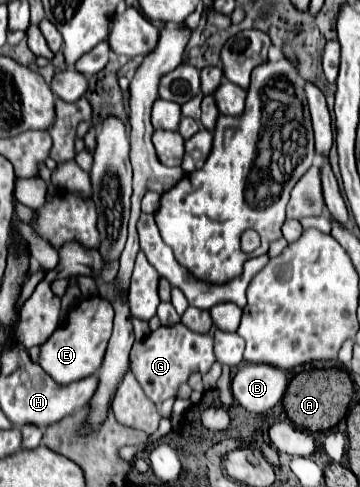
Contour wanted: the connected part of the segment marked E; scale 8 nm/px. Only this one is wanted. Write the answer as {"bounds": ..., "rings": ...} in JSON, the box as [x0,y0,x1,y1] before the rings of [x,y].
{"bounds":[39,297,113,385],"rings":[[[91,297],[81,301],[77,307],[69,311],[69,321],[61,325],[49,339],[47,343],[41,345],[41,357],[39,365],[53,377],[57,383],[67,385],[79,379],[85,379],[101,367],[107,341],[111,337],[113,329],[113,307],[109,301],[101,297]]]}

